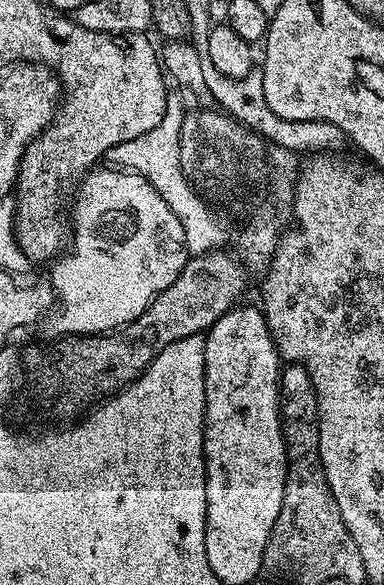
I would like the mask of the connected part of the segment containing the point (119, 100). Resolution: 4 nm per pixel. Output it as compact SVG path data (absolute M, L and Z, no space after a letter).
M87 27L77 36L77 41L73 41L77 43L58 44L57 48L62 52L62 68L58 76L64 89L63 103L69 111L73 112L74 123L80 129L87 129L89 126L98 127L103 133L103 141L116 145L117 140L123 142L129 141L131 137L139 137L140 134L147 133L161 122L163 113L166 112L169 89L165 85L166 78L158 50L155 51L149 37L146 32L141 31L113 35L109 31Z

